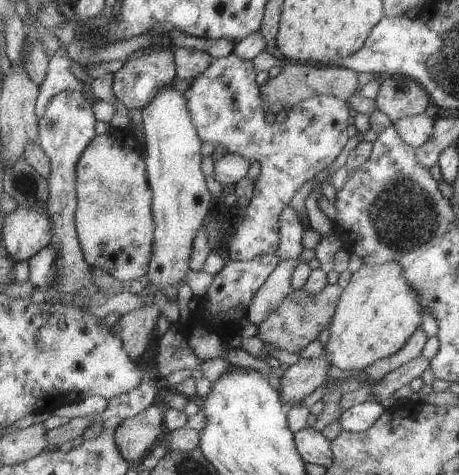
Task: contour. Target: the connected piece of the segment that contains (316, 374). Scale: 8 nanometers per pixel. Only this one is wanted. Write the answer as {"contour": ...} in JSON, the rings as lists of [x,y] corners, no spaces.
{"contour":[[[327,355],[301,358],[298,363],[284,367],[278,389],[281,401],[288,406],[299,406],[317,387],[329,381],[330,363]]]}

